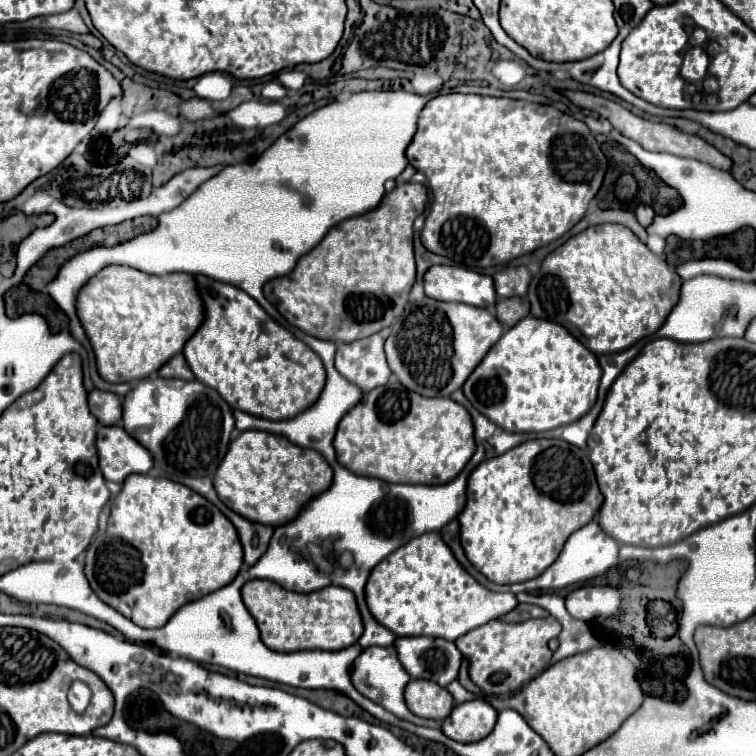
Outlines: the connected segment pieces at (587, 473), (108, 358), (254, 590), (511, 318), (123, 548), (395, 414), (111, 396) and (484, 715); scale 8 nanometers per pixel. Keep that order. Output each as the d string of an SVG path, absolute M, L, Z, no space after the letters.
M531 439L531 441L525 441L521 445L517 445L515 449L499 455L499 457L493 457L493 459L487 459L483 463L479 463L473 473L469 475L469 481L467 481L467 503L463 507L463 511L459 513L459 525L461 525L461 545L465 549L465 555L467 559L473 563L473 567L483 573L489 581L493 583L521 583L521 581L527 581L527 579L533 579L537 575L541 575L555 559L557 555L561 553L567 537L581 529L583 525L587 525L591 521L591 517L599 511L603 503L603 495L599 491L599 485L595 481L595 473L593 473L593 465L587 457L587 453L575 445L569 445L561 439Z
M125 265L101 269L79 289L75 307L91 341L97 371L109 383L131 383L155 375L163 363L183 351L185 341L203 321L203 303L191 275L155 277Z
M253 579L243 585L241 595L249 613L257 621L261 639L273 651L339 651L357 643L359 635L363 633L355 595L345 587L323 587L319 591L303 595L295 591L285 591L281 585L269 579Z
M509 297L509 299L499 299L497 305L497 319L505 325L511 327L515 325L519 319L529 315L529 301L527 297Z
M149 475L127 477L121 493L111 503L105 535L91 543L85 553L85 577L101 601L139 627L163 627L181 605L231 583L243 565L243 547L231 521L211 501L169 479Z
M399 381L365 393L341 419L333 445L345 469L387 483L443 485L459 475L475 453L473 423L465 407L449 397L429 399L407 391Z
M93 389L89 393L89 409L101 425L117 425L121 421L121 397L115 393Z
M481 699L465 701L453 707L453 711L445 717L441 731L459 743L473 743L491 733L497 721L497 711Z

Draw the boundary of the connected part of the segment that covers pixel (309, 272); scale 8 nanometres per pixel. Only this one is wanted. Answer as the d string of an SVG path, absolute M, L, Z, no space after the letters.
M403 183L403 185L397 185L391 193L387 193L387 195L381 199L381 205L377 205L375 209L367 211L365 215L351 217L351 219L347 219L345 223L341 223L341 225L337 225L335 229L331 229L331 231L329 231L329 235L327 235L327 237L325 237L325 239L323 239L323 241L321 241L313 251L305 253L305 255L297 261L295 269L293 269L289 275L267 281L267 283L265 283L265 287L263 287L263 293L265 293L267 301L271 301L271 303L277 307L277 311L279 311L279 313L281 313L281 315L283 315L283 317L293 325L293 327L297 327L297 329L301 329L301 331L305 331L305 333L309 333L309 335L313 335L313 337L317 337L317 339L351 343L351 341L357 341L357 339L369 337L369 335L373 335L373 333L381 331L383 327L389 327L389 325L391 325L391 323L393 323L393 321L403 313L403 309L405 309L405 305L407 305L407 299L409 299L411 285L413 285L413 281L415 281L415 259L413 259L413 221L415 221L415 217L417 217L419 213L423 213L423 209L425 209L425 199L427 199L427 189L425 189L425 185L419 185L419 183Z

